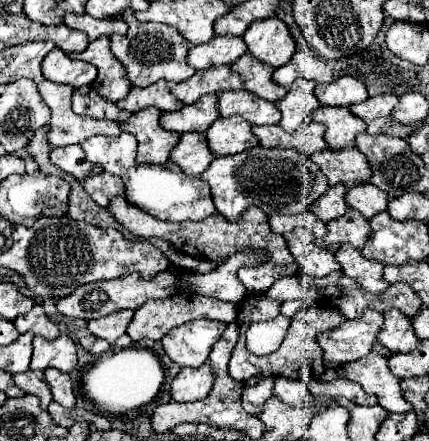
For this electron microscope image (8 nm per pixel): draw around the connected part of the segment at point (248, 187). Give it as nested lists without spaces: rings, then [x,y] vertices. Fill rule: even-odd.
[[[260,145],[244,153],[216,157],[200,179],[210,183],[214,205],[228,221],[238,221],[252,203],[266,215],[302,213],[328,189],[322,171],[310,157],[292,149],[264,149]]]

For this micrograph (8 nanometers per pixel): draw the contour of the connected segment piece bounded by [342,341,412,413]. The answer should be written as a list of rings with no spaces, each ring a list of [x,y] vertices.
[[[378,341],[372,345],[372,351],[358,361],[344,363],[342,373],[358,383],[366,393],[376,395],[378,405],[390,413],[404,413],[410,411],[412,405],[402,397],[400,381],[388,369],[388,359],[392,351],[380,345]]]

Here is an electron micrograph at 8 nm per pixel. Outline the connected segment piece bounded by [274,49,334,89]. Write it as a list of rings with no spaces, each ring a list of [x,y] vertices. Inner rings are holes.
[[[302,49],[292,55],[292,59],[274,71],[274,81],[282,87],[290,87],[294,79],[314,79],[316,83],[332,83],[332,69],[320,59],[312,49]]]

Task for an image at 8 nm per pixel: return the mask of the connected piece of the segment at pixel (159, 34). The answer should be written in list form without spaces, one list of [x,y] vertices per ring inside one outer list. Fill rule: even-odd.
[[[124,11],[122,13],[124,21],[128,23],[128,33],[126,35],[112,35],[112,53],[114,57],[124,63],[128,79],[134,87],[148,87],[160,79],[166,81],[186,81],[190,79],[196,69],[188,65],[186,55],[188,49],[192,47],[188,43],[188,39],[184,39],[180,35],[180,31],[176,31],[170,25],[160,25],[160,23],[142,23],[134,17],[132,11]],[[174,33],[176,33],[176,41],[174,41]]]

